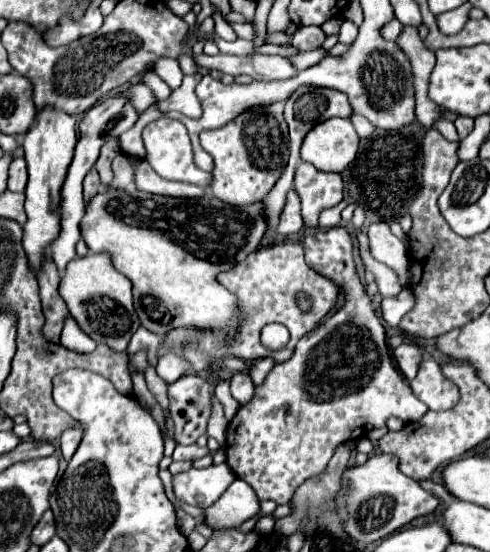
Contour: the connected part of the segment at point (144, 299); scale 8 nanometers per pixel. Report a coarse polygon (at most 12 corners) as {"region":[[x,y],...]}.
{"region":[[109,189],[81,233],[131,279],[145,329],[223,331],[217,281],[259,247],[261,203]]}

